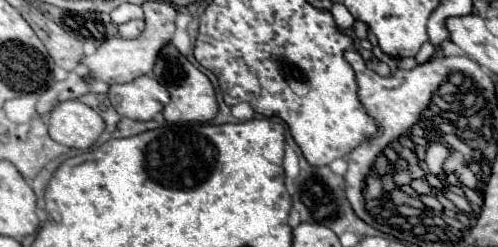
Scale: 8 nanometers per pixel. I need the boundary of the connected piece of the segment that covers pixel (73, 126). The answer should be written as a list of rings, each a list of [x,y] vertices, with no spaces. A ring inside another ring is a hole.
[[[77,99],[59,103],[47,123],[51,139],[73,149],[89,149],[105,129],[101,115]]]

